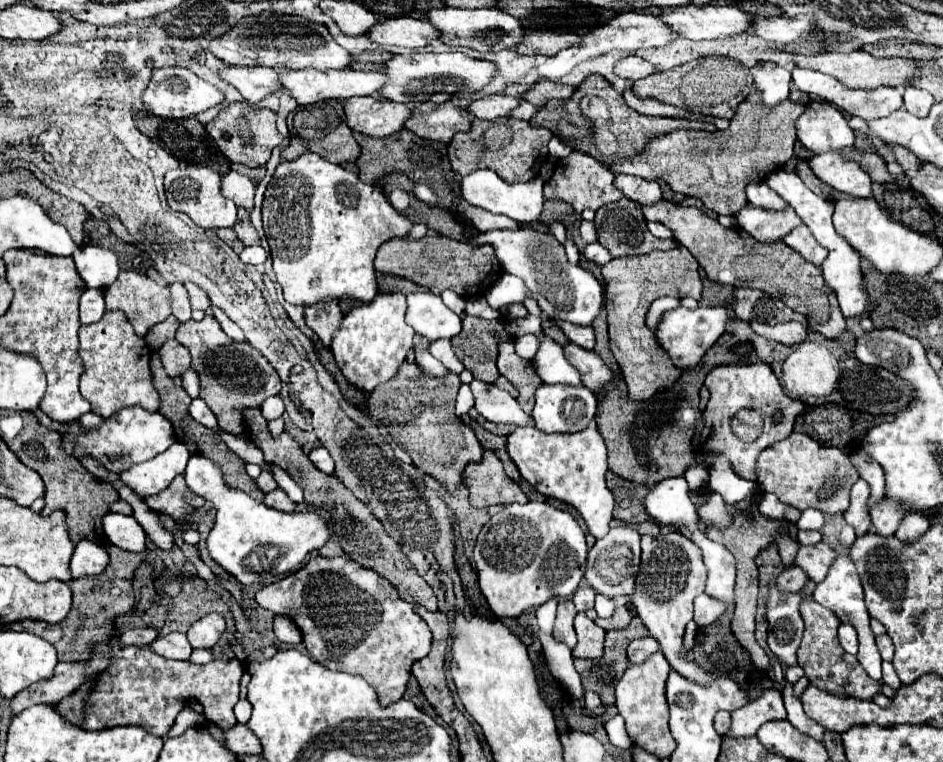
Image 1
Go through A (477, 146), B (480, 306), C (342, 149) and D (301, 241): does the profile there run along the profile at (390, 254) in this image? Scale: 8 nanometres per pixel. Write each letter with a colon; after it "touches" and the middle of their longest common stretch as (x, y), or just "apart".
A: apart
B: touches (475, 297)
C: apart
D: touches (380, 247)

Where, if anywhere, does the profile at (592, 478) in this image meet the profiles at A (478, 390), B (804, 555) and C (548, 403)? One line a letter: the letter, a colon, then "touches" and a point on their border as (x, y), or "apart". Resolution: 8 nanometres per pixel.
A: touches (524, 425)
B: apart
C: touches (562, 432)

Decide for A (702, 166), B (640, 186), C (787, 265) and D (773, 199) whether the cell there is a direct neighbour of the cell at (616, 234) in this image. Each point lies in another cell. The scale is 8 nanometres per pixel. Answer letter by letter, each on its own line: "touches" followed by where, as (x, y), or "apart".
A: apart
B: touches (632, 200)
C: touches (643, 214)
D: apart

